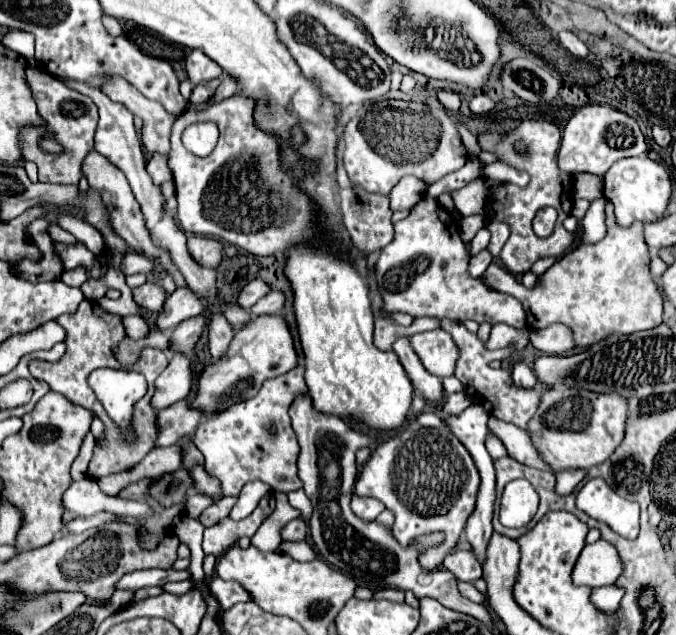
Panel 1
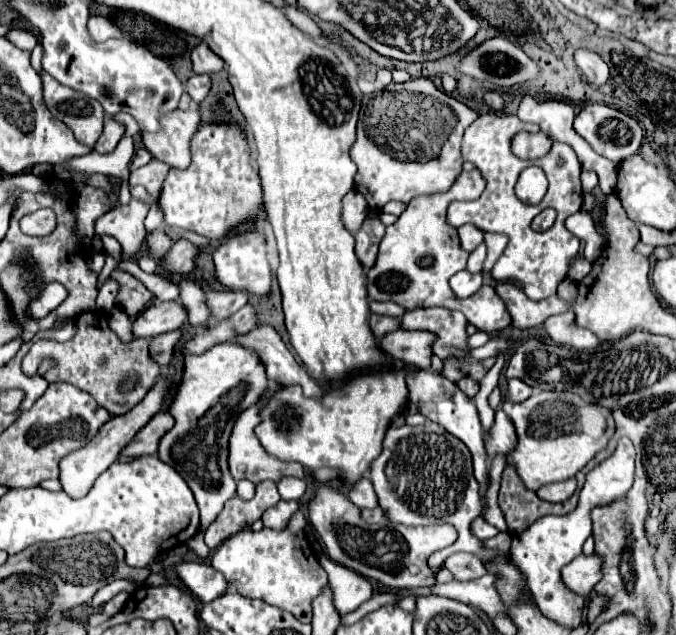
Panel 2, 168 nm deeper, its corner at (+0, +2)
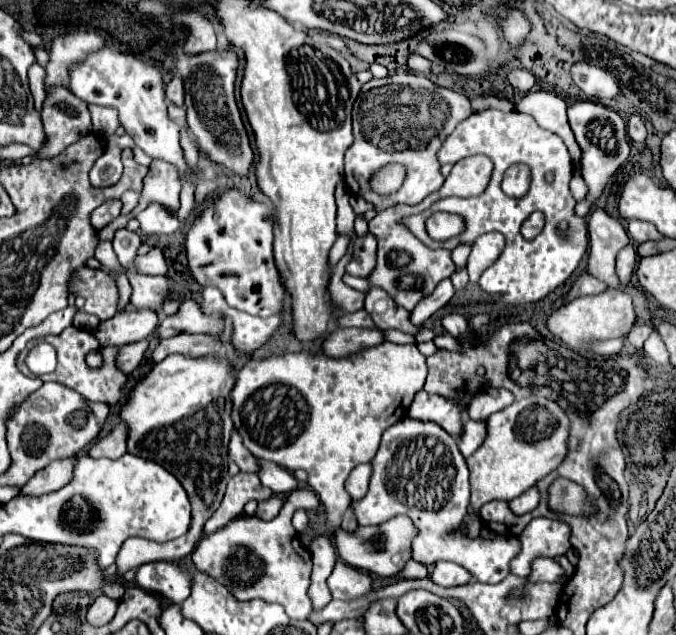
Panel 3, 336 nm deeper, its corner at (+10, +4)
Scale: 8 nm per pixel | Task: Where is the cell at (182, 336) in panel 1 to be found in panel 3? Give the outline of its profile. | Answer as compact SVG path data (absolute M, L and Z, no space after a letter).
M141 340L141 342L133 342L133 344L125 344L117 356L117 366L123 372L133 372L145 358L145 352L149 348L149 340Z

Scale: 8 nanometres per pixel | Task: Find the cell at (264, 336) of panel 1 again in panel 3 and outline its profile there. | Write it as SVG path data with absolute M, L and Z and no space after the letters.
M173 354L155 368L135 386L129 402L121 410L121 418L129 424L127 452L153 460L183 484L191 506L193 520L185 536L173 542L155 544L145 538L129 538L119 556L119 574L131 568L139 568L147 562L171 560L177 562L191 554L203 536L203 524L219 508L225 484L227 484L227 444L233 430L231 390L235 386L233 366L219 356L191 358Z

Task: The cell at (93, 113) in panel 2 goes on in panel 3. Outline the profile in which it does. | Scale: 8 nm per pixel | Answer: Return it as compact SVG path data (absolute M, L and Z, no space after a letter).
M65 86L49 88L41 106L41 120L47 134L47 144L39 150L41 158L53 158L91 134L89 104L73 96Z

